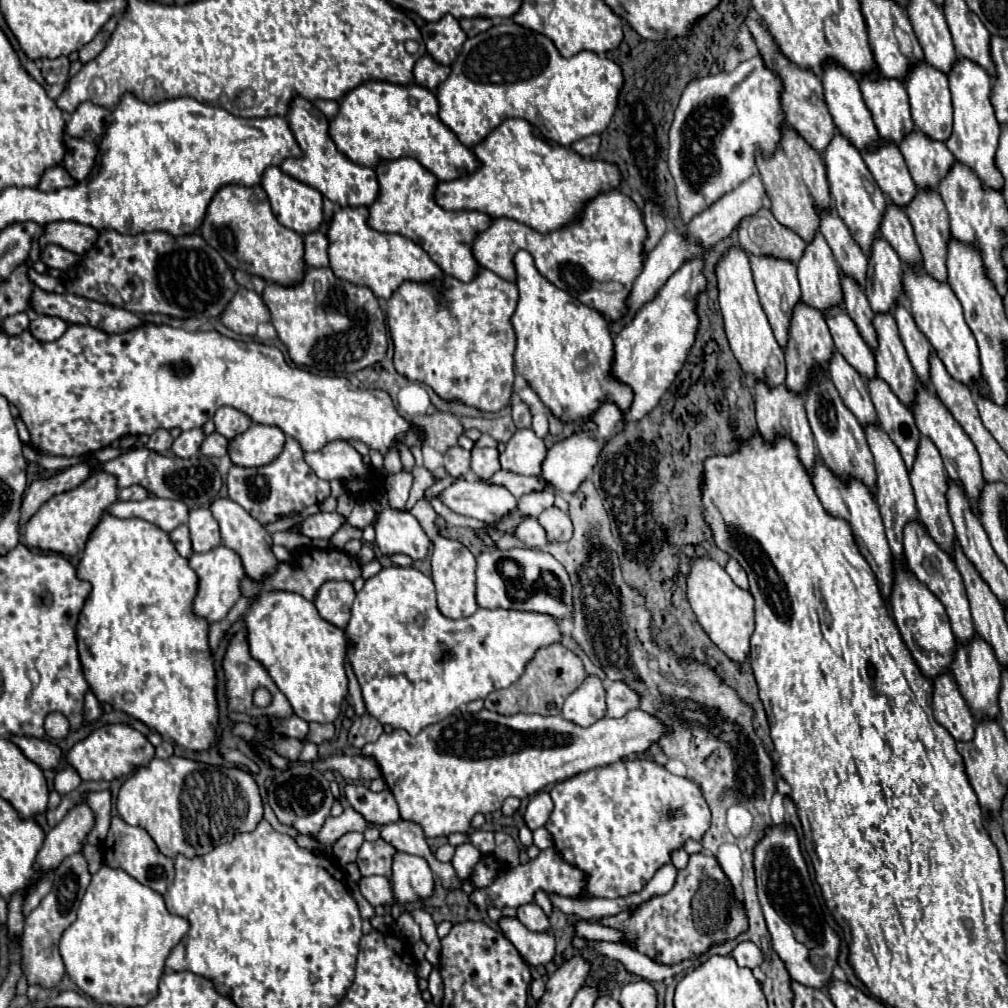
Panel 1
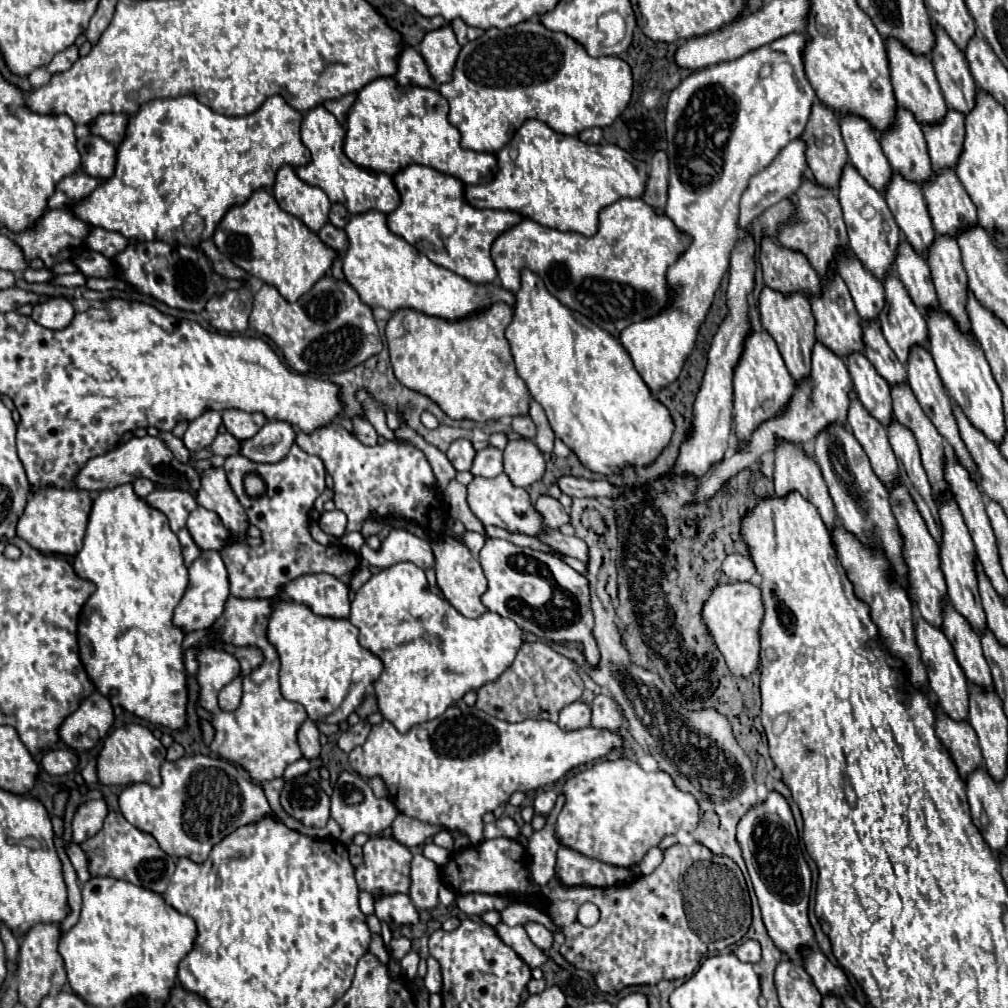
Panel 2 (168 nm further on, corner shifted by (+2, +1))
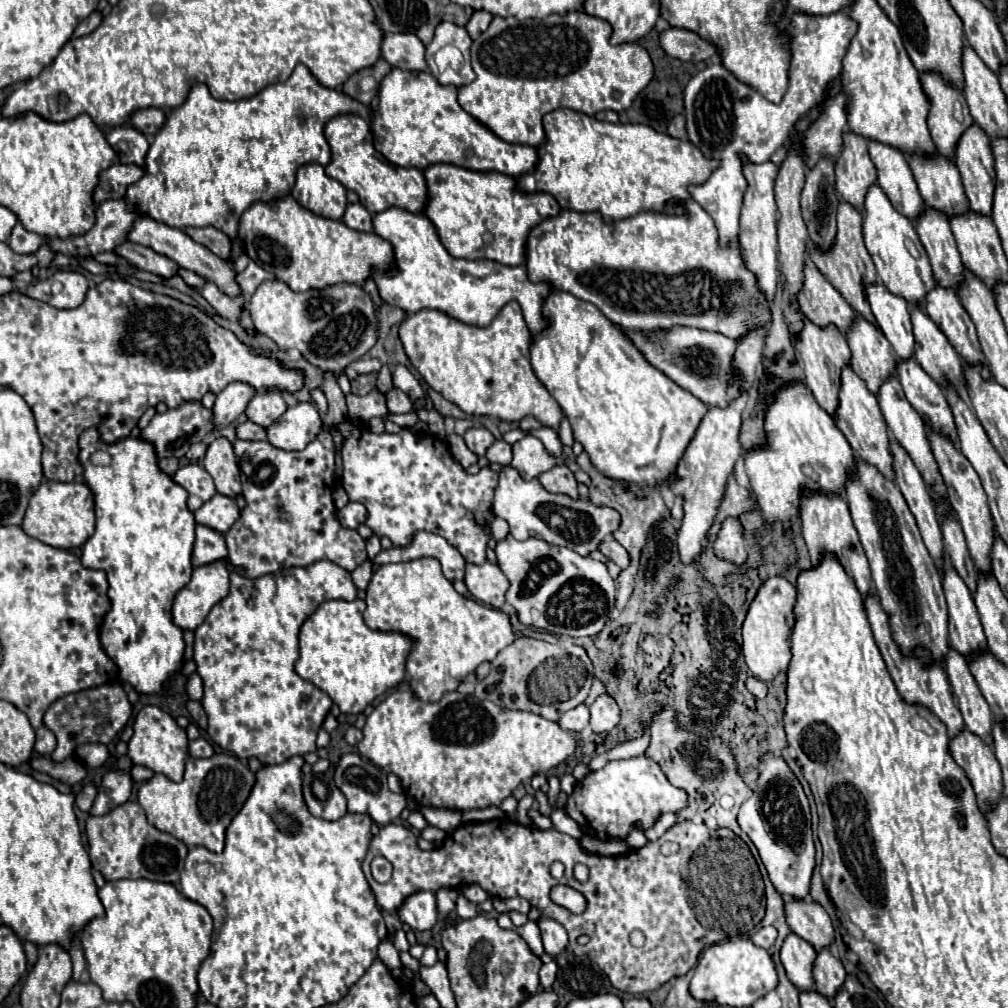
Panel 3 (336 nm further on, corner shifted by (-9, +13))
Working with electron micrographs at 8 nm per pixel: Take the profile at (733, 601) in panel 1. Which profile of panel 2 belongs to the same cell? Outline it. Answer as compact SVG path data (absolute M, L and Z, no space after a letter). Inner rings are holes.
M733 582L717 586L717 590L713 590L713 594L709 596L709 602L705 602L703 618L709 626L709 634L713 634L713 640L717 642L721 654L727 660L729 670L735 676L749 676L761 666L759 628L763 614L765 608L761 600L761 588L753 586L751 582Z

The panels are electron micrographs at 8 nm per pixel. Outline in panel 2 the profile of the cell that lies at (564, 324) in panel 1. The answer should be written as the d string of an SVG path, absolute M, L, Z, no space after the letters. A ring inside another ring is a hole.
M523 270L521 290L515 296L517 304L513 322L509 324L505 338L515 358L517 376L523 378L531 396L543 406L555 436L561 438L577 454L579 462L595 474L609 476L619 474L625 468L651 466L669 444L675 422L669 410L643 382L621 342L611 334L605 334L605 330L589 322L589 318L579 318L575 312L557 302L557 298L547 292L541 278L531 270Z

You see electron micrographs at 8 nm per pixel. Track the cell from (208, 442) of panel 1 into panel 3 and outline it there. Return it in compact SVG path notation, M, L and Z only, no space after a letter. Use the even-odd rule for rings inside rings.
M250 420L236 426L236 436L242 440L266 440L266 430Z

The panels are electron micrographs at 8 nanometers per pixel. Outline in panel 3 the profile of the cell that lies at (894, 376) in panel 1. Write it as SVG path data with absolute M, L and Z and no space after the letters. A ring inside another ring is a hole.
M924 422L924 424L928 430L928 442L932 442L932 454L936 458L940 476L944 478L950 506L954 508L954 512L962 524L966 544L976 562L976 568L980 572L990 572L990 548L994 542L994 522L992 522L992 516L988 510L988 502L986 502L986 494L980 484L980 478L978 478L976 470L972 470L972 464L968 462L968 458L964 458L964 454L958 450L958 446L952 446L952 442L948 442L948 438L940 438L940 434L932 434L932 426L928 426L928 422Z

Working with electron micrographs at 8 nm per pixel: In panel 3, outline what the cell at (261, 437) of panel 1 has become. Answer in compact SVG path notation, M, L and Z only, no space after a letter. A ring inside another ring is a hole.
M300 402L288 408L272 426L268 426L268 442L280 450L304 450L308 442L322 430L316 406Z

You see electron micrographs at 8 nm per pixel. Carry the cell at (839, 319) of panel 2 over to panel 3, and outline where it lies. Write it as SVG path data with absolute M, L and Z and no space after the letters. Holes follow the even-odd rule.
M856 314L852 330L848 330L846 342L852 352L854 372L868 384L870 392L876 394L880 384L894 372L898 358L892 346L888 346L884 334L860 314Z

